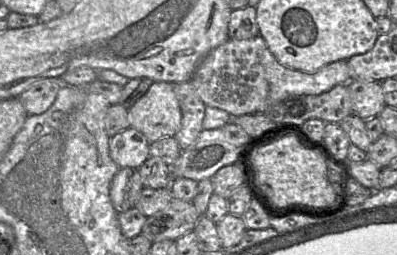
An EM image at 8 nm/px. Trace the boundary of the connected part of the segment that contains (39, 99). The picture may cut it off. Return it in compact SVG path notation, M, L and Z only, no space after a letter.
M45 78L23 91L18 98L28 115L38 115L53 104L62 84L60 78Z

